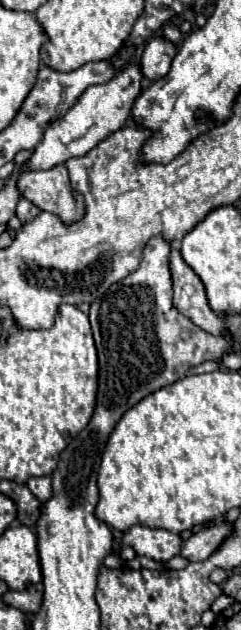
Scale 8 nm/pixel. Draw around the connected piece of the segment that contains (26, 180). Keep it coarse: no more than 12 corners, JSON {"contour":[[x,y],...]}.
{"contour":[[64,165],[26,171],[18,187],[40,211],[64,225],[86,213]]}

